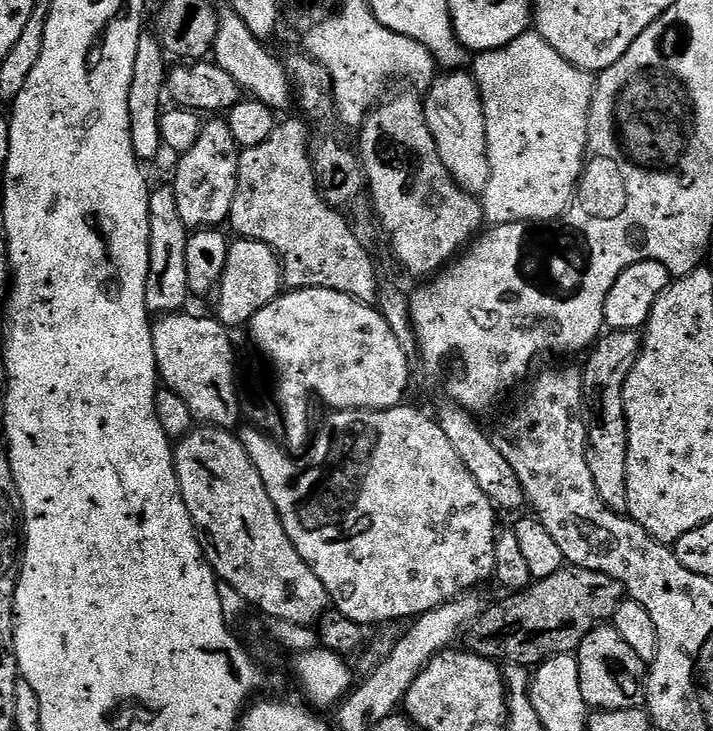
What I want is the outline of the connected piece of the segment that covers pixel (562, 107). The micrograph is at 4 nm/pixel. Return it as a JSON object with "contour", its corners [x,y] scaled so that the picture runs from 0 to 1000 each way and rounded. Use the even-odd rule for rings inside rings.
{"contour":[[[750,41],[735,44],[707,66],[672,73],[661,88],[661,103],[668,105],[679,140],[682,200],[687,216],[687,249],[676,265],[680,302],[694,309],[724,306],[729,301],[773,304],[787,300],[811,261],[826,207],[825,157],[836,127],[832,100],[818,98],[794,85],[794,79]]]}

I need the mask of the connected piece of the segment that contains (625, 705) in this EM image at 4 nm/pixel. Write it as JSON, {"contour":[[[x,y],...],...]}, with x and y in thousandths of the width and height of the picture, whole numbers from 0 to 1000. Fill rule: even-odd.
{"contour":[[[849,851],[840,859],[827,862],[827,867],[816,873],[805,896],[811,906],[811,933],[816,938],[816,955],[825,962],[826,970],[844,974],[884,971],[905,962],[906,911],[857,852]]]}

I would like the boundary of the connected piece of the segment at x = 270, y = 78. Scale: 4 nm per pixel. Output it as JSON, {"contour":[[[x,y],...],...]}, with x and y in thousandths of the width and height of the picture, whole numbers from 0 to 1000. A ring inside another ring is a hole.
{"contour":[[[314,14],[307,21],[306,49],[296,70],[300,86],[323,101],[352,135],[367,138],[374,148],[394,150],[393,148],[404,148],[408,142],[411,146],[412,111],[396,82],[374,71],[376,66],[346,40],[335,19]]]}

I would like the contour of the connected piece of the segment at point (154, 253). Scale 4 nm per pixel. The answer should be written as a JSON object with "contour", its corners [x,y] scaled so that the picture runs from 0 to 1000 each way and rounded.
{"contour":[[[238,254],[215,256],[210,276],[210,375],[205,386],[205,419],[213,430],[247,430],[266,412],[261,380],[261,337],[266,315],[250,293],[250,271]]]}

